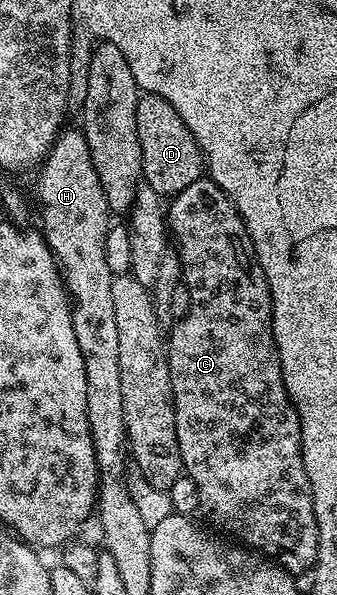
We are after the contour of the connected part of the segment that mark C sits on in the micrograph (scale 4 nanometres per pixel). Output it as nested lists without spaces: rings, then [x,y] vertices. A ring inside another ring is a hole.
[[[203,176],[195,180],[195,184],[188,185],[178,194],[172,195],[167,202],[167,229],[175,243],[175,249],[181,256],[181,277],[189,293],[189,311],[187,316],[176,319],[172,324],[173,331],[167,334],[167,353],[169,355],[169,371],[171,372],[171,388],[173,389],[173,403],[175,404],[175,436],[179,440],[179,452],[184,473],[191,480],[195,480],[195,488],[199,488],[201,501],[200,513],[205,514],[206,523],[214,522],[218,531],[232,536],[238,543],[248,549],[256,550],[258,554],[282,566],[288,574],[300,576],[308,575],[317,564],[317,517],[313,507],[313,493],[311,484],[307,480],[307,468],[303,464],[301,455],[301,425],[297,409],[289,399],[289,393],[283,380],[283,372],[277,355],[277,345],[273,339],[273,301],[265,274],[255,261],[251,249],[249,233],[244,220],[239,216],[235,204],[219,188],[219,184]]]

